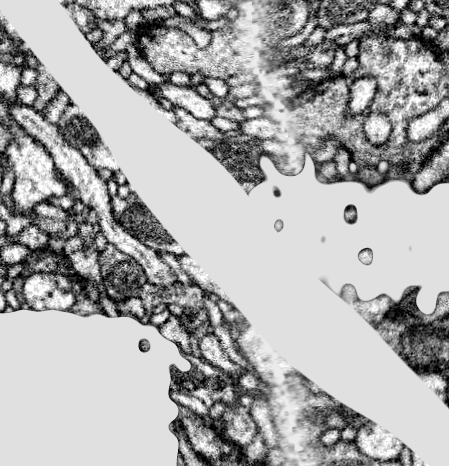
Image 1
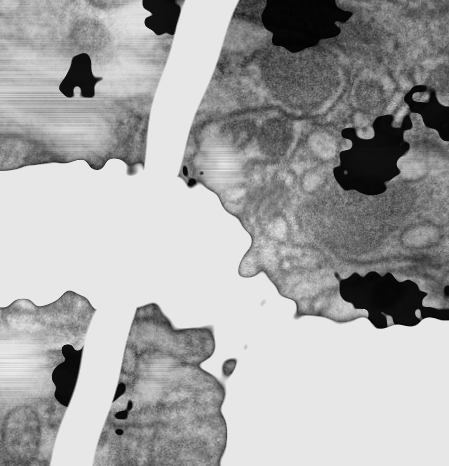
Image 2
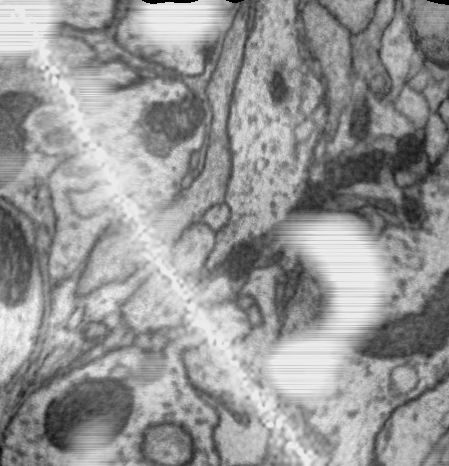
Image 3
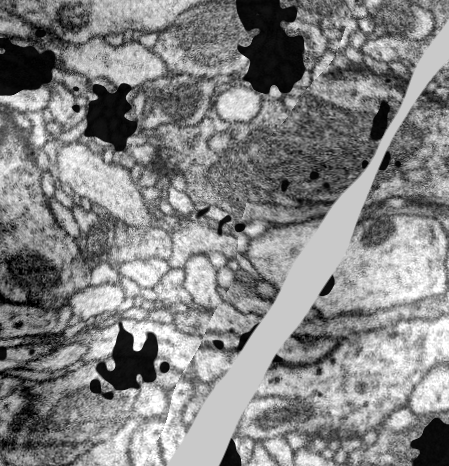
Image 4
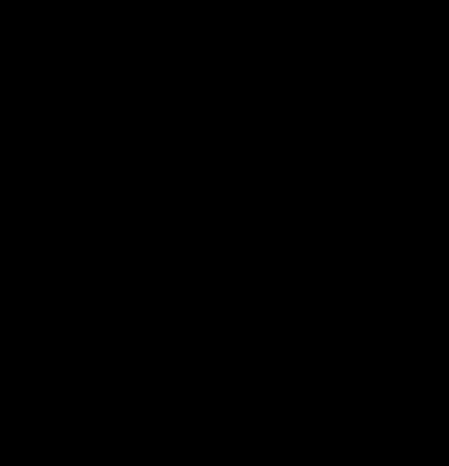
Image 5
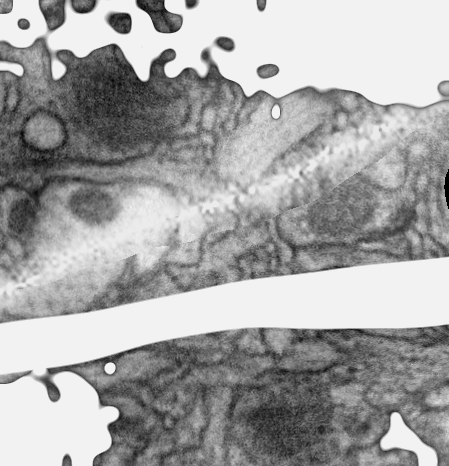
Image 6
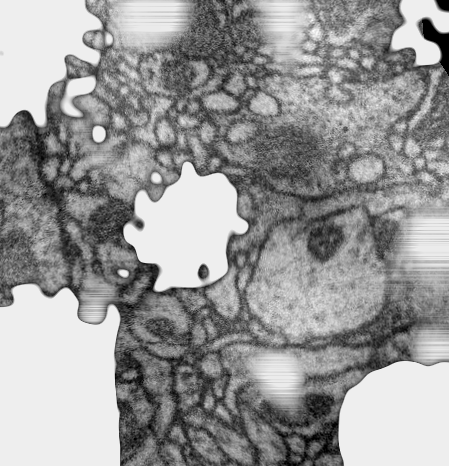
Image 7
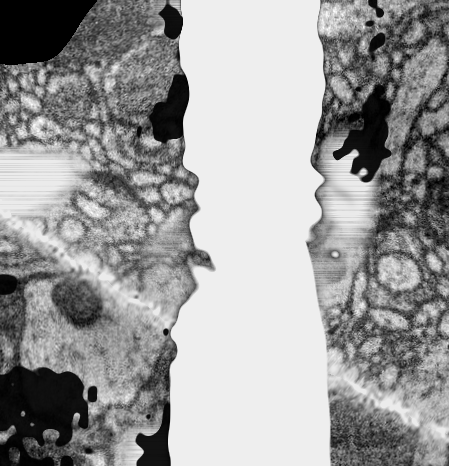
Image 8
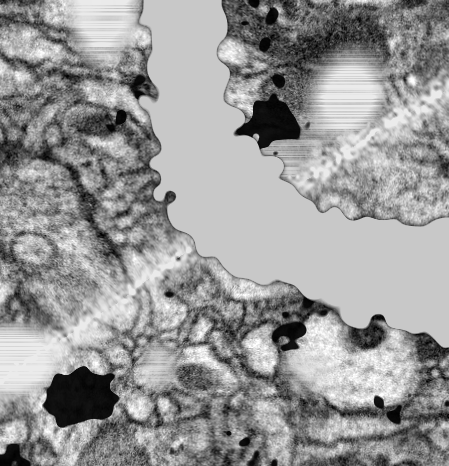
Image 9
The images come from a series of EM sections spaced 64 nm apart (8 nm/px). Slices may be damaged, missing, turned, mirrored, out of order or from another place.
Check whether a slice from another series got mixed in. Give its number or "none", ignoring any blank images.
3

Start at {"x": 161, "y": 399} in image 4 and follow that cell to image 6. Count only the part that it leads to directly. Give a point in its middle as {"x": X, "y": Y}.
{"x": 182, "y": 435}

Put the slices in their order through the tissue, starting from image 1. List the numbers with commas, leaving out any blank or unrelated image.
1, 8, 9, 7, 6, 2, 4

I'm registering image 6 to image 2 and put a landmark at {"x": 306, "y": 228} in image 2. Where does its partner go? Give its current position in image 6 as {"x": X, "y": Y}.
{"x": 180, "y": 119}

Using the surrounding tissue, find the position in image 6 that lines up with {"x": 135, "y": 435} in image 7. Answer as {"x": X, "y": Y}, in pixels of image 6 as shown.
{"x": 246, "y": 452}

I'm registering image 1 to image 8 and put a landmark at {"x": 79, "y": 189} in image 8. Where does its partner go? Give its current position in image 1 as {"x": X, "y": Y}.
{"x": 360, "y": 89}

